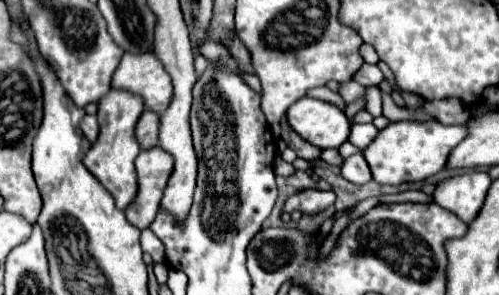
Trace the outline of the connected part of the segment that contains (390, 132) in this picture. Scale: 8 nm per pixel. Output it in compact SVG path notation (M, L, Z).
M396 121L378 131L376 139L364 149L374 181L382 185L400 185L404 181L422 181L436 175L448 161L450 151L464 139L466 125L442 125L438 121Z

